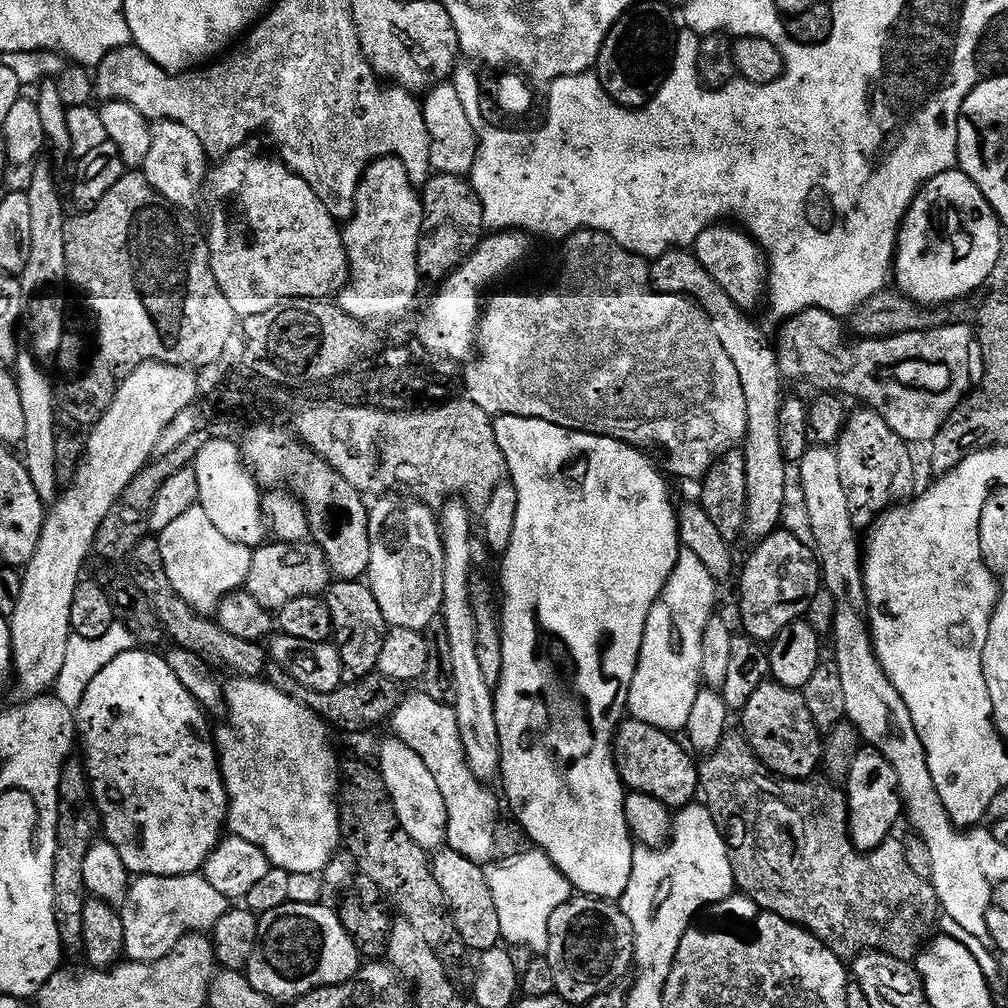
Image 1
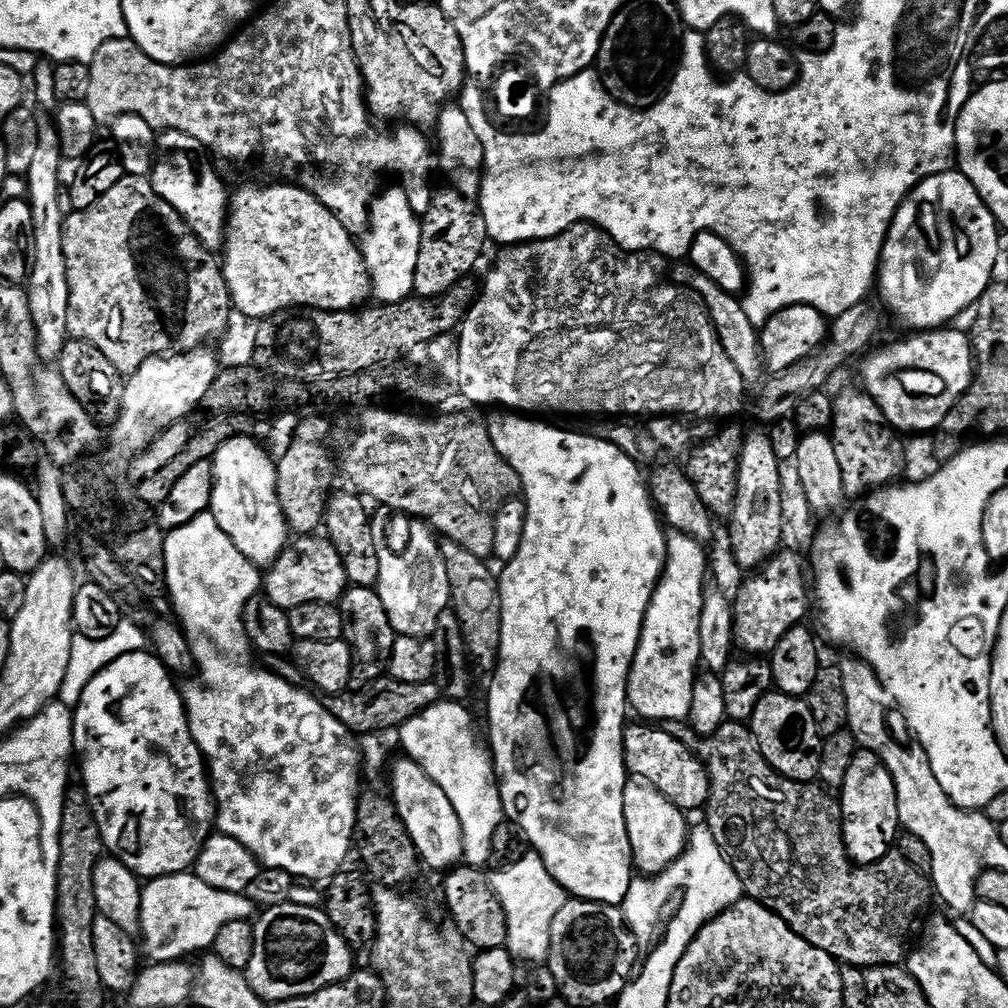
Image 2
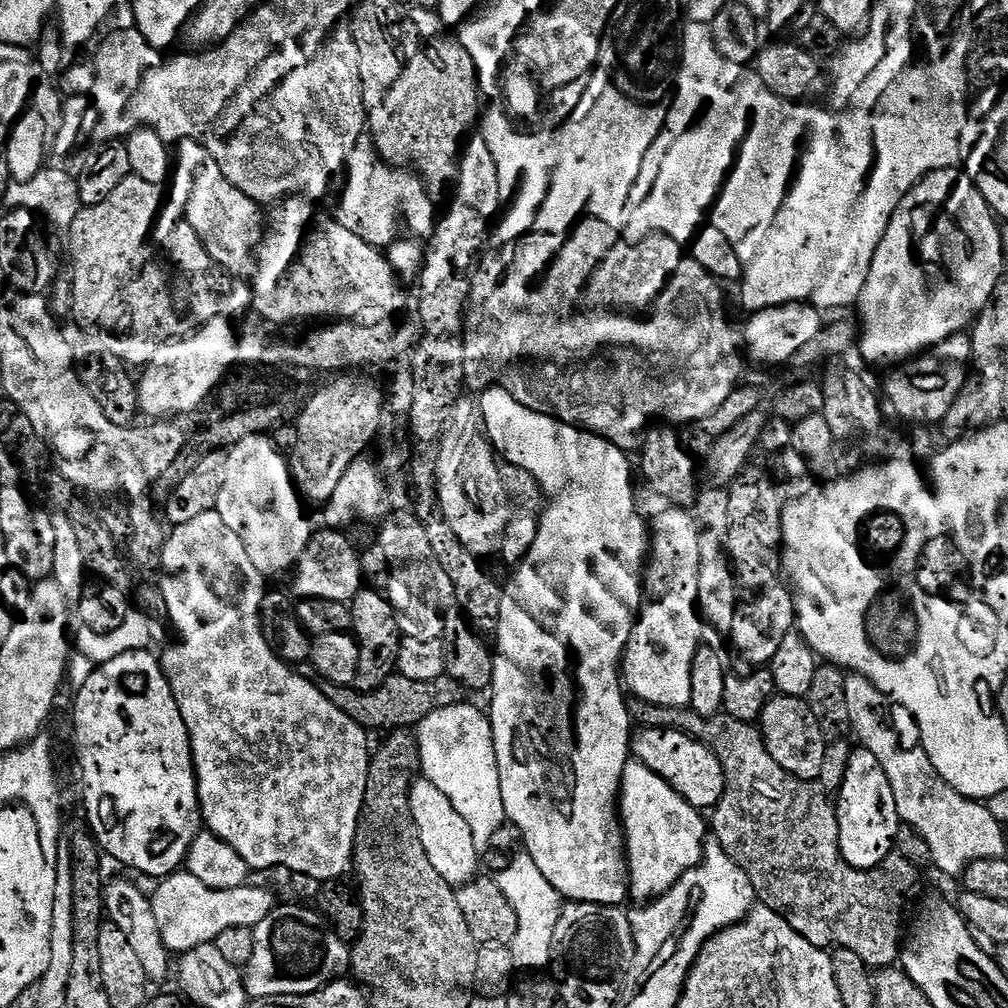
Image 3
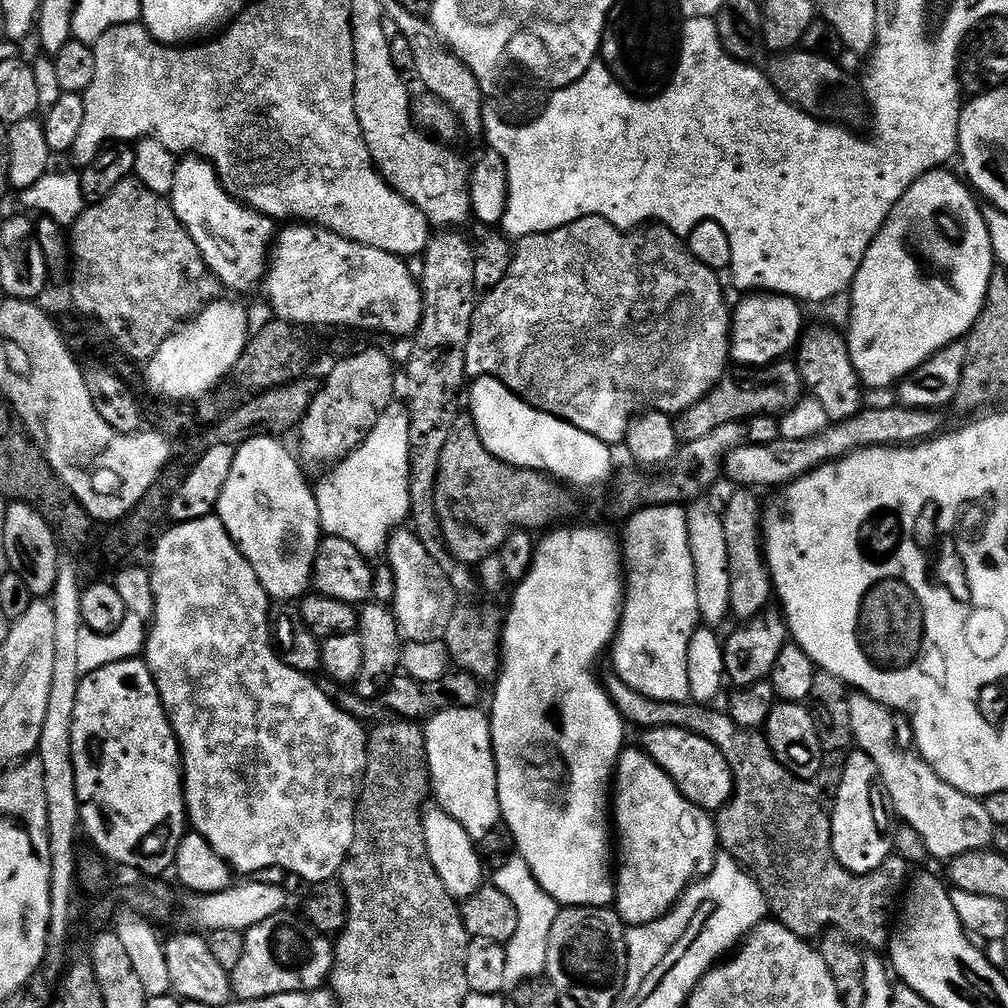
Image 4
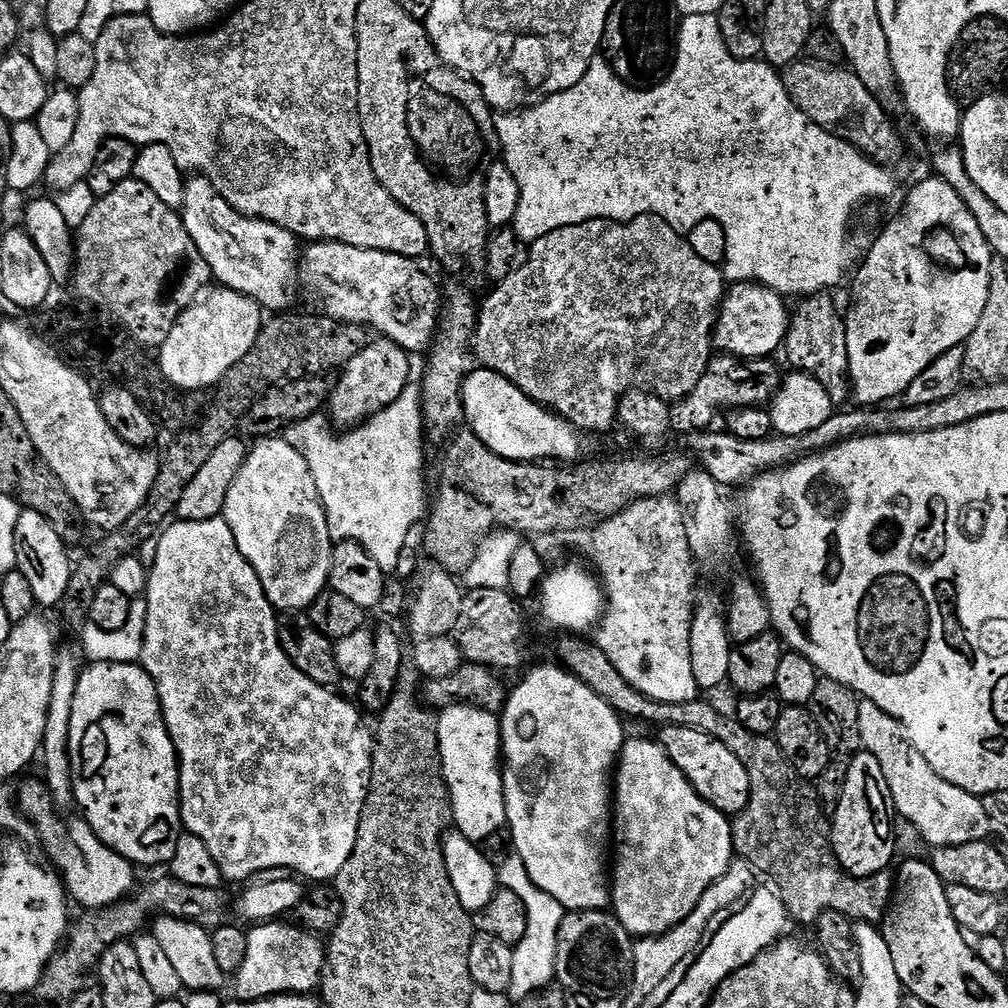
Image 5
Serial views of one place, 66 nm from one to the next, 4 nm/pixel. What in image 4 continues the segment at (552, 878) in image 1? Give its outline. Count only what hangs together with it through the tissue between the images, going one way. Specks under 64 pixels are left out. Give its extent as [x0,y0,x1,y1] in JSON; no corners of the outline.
[494,854,558,986]

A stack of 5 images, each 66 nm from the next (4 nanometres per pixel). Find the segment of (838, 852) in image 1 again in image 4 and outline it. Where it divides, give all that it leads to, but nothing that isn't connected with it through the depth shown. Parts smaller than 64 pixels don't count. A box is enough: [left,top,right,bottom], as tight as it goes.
[602,674,910,950]

